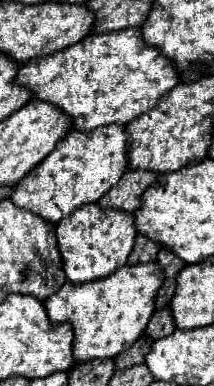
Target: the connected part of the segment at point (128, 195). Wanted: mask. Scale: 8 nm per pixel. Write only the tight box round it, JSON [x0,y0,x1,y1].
[97,169,159,213]

